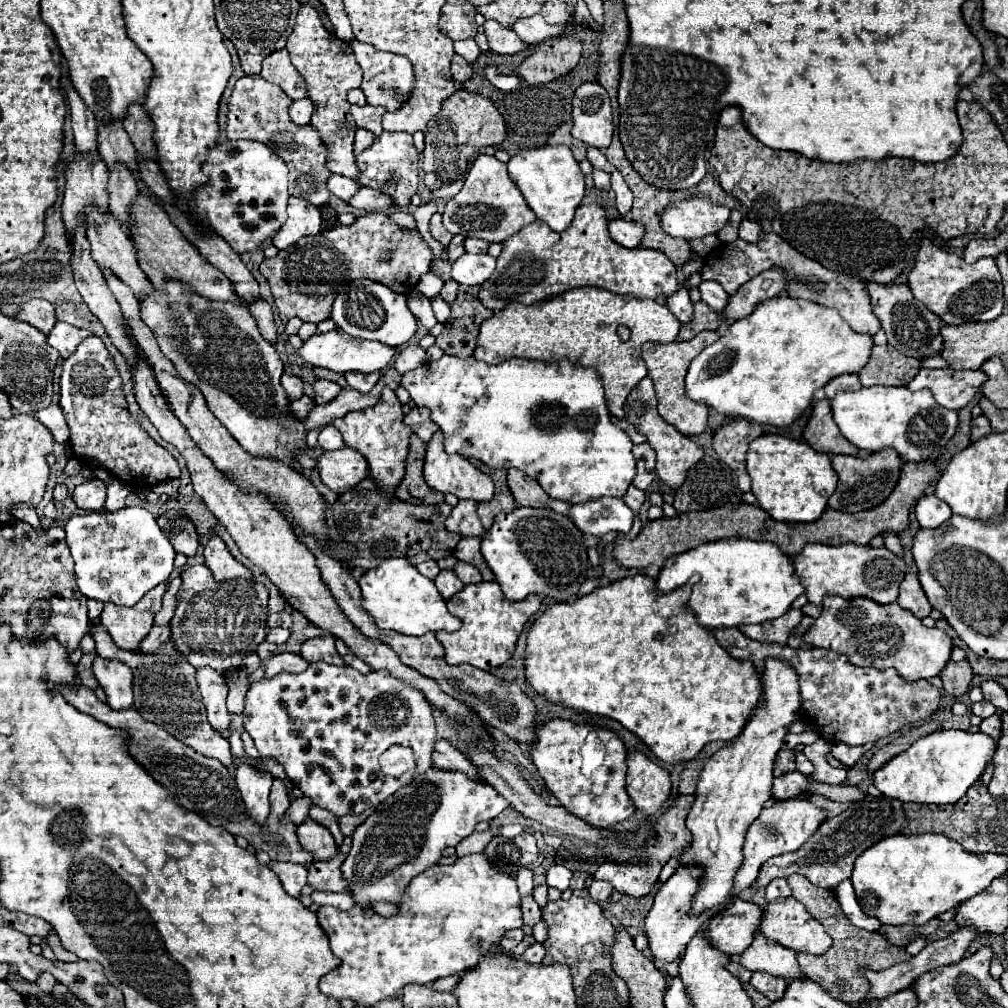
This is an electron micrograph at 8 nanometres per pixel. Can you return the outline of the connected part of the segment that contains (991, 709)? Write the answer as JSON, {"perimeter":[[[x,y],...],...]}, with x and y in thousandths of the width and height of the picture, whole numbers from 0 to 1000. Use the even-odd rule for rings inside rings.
{"perimeter":[[[969,696],[969,698],[963,698],[963,708],[971,710],[971,712],[981,712],[983,708],[987,708],[989,702],[983,698],[983,696]]]}

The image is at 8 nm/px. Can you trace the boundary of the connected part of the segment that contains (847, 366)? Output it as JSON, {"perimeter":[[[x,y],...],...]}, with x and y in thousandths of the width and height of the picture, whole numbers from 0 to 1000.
{"perimeter":[[[771,294],[753,302],[745,313],[731,317],[709,341],[697,345],[684,363],[680,387],[682,395],[699,399],[703,405],[723,415],[729,413],[751,421],[783,423],[803,405],[811,385],[816,385],[822,377],[834,371],[850,371],[862,359],[864,345],[866,333],[846,329],[828,306],[813,304],[803,298]]]}

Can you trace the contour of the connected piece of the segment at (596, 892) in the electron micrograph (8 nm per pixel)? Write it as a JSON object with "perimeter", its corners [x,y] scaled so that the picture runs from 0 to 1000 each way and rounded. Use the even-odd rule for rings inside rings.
{"perimeter":[[[588,873],[586,879],[582,881],[582,885],[584,885],[584,889],[586,889],[588,893],[602,893],[602,891],[608,887],[608,883],[610,883],[610,881],[606,881],[606,877],[596,875],[596,873]]]}

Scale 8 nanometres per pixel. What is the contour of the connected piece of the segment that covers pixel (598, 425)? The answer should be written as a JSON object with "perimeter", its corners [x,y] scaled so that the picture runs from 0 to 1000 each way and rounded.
{"perimeter":[[[439,353],[438,357],[432,359],[424,359],[414,367],[402,369],[398,383],[406,389],[408,397],[414,403],[422,403],[428,407],[428,417],[438,425],[439,429],[439,438],[441,438],[441,448],[443,450],[457,450],[457,452],[467,452],[477,456],[479,460],[483,460],[485,464],[513,464],[517,468],[521,468],[523,472],[527,472],[529,476],[533,476],[537,480],[537,484],[553,496],[559,496],[563,500],[574,500],[574,498],[582,498],[582,496],[590,496],[590,494],[598,494],[598,492],[620,492],[624,480],[630,474],[630,456],[626,450],[628,438],[626,435],[612,425],[606,419],[606,411],[600,399],[600,389],[598,389],[598,379],[594,375],[594,371],[586,365],[578,365],[572,361],[566,361],[564,357],[555,357],[555,359],[527,359],[523,355],[507,355],[503,359],[497,359],[493,363],[485,363],[481,359],[475,359],[471,355],[451,355],[451,353]]]}

